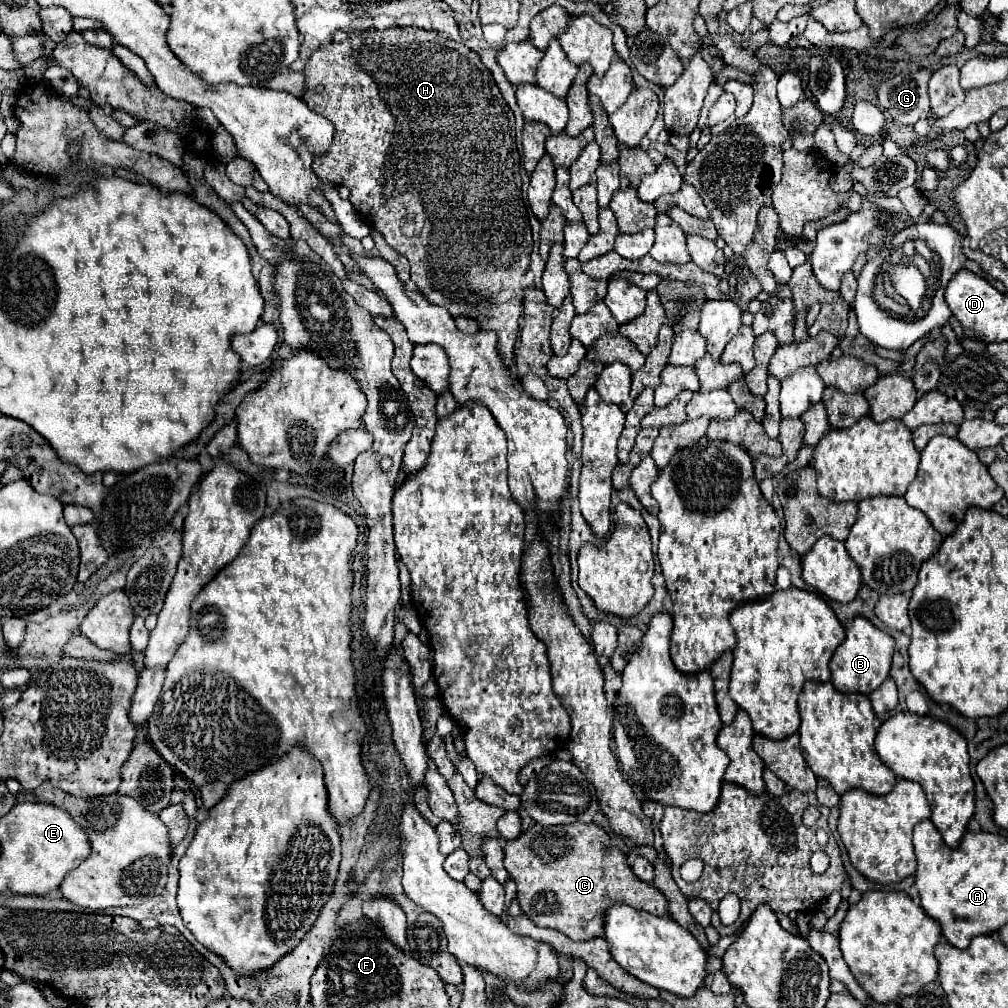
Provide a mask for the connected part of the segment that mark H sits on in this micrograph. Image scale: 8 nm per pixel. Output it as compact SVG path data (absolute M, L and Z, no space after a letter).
M390 27L384 31L368 29L358 33L356 37L348 37L340 43L328 43L326 47L318 47L310 59L306 61L304 67L304 103L324 115L328 121L334 123L334 139L332 145L322 153L320 157L314 157L312 169L322 181L330 181L332 185L344 185L350 189L352 205L358 211L358 215L382 237L386 243L404 255L410 265L410 279L412 283L422 291L422 295L444 309L450 311L452 317L466 315L474 317L484 331L496 331L498 333L498 343L500 343L500 355L506 361L506 365L512 365L514 357L514 341L516 333L520 329L520 303L522 303L522 287L520 279L528 269L530 263L530 251L532 251L532 233L530 233L530 223L527 209L522 201L522 177L520 177L520 153L516 149L516 137L514 137L514 113L506 105L496 81L492 79L492 73L482 65L478 53L468 49L462 43L456 43L452 39L442 39L434 31L424 31L416 27Z

